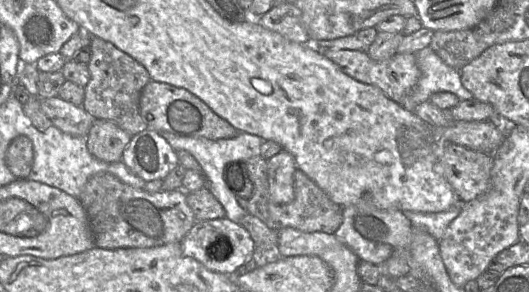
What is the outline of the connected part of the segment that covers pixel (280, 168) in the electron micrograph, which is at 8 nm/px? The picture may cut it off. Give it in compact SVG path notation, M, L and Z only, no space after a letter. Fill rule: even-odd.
M286 150L267 160L269 200L276 205L285 205L295 198L293 175L295 159Z

